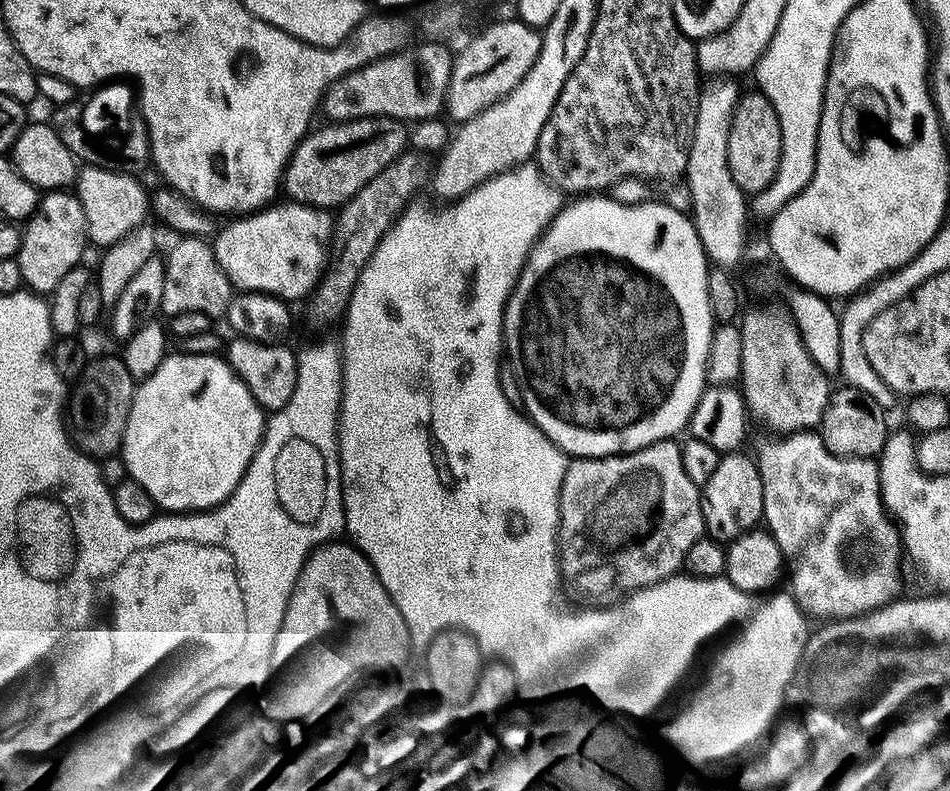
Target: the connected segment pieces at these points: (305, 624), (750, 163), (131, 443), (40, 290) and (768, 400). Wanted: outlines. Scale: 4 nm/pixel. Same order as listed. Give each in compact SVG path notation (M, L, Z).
M337 534L335 536L323 536L321 540L312 544L310 550L306 554L306 558L302 562L302 566L296 575L296 581L292 587L292 593L288 599L286 606L286 614L282 622L282 630L280 631L280 650L278 653L278 695L284 704L284 711L293 721L301 724L319 724L331 721L336 712L344 705L351 696L357 695L360 687L368 681L372 676L378 675L379 672L389 672L392 668L398 668L407 665L408 651L414 648L414 641L406 618L402 614L402 610L398 610L398 602L394 602L394 598L390 598L390 594L386 590L386 586L382 586L382 578L378 574L378 570L374 566L371 558L355 544L354 541L348 539L347 535Z
M744 82L739 85L740 89L734 96L734 100L729 102L726 108L725 120L724 120L724 145L726 146L726 166L730 166L730 178L734 178L734 182L739 186L745 193L755 194L762 191L764 188L770 186L777 177L779 166L782 161L782 129L781 121L778 119L777 109L773 105L773 101L769 99L763 88L755 82Z
M166 350L142 378L131 381L114 458L120 464L123 483L138 490L153 517L165 521L179 520L181 516L216 504L236 485L257 437L256 403L219 351Z
M52 198L43 206L37 219L31 225L32 233L26 236L16 256L21 279L19 291L25 297L38 302L50 302L54 298L54 290L58 290L66 270L74 266L85 255L84 247L89 247L87 224L83 218L83 210L75 199Z
M753 331L746 346L746 370L742 383L746 394L749 423L755 429L768 428L770 435L787 438L802 432L815 433L820 428L826 410L830 381L795 339L787 340L780 332Z

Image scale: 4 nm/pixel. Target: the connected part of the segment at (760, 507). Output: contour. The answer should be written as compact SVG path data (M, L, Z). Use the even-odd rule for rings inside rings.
M732 450L724 455L718 471L705 482L700 489L702 510L706 514L708 536L713 540L727 542L738 538L738 534L746 534L757 527L762 520L766 508L766 492L762 487L762 476L744 457L740 450Z

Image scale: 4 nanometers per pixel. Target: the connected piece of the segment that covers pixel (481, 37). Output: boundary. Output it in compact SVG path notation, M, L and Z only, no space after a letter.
M505 18L492 28L487 28L485 32L479 33L467 41L468 49L463 49L459 71L455 76L455 95L454 108L461 112L461 117L467 118L475 116L478 112L484 112L490 106L494 106L510 90L517 88L526 77L530 70L538 62L540 51L544 45L541 33L517 22L512 18Z

